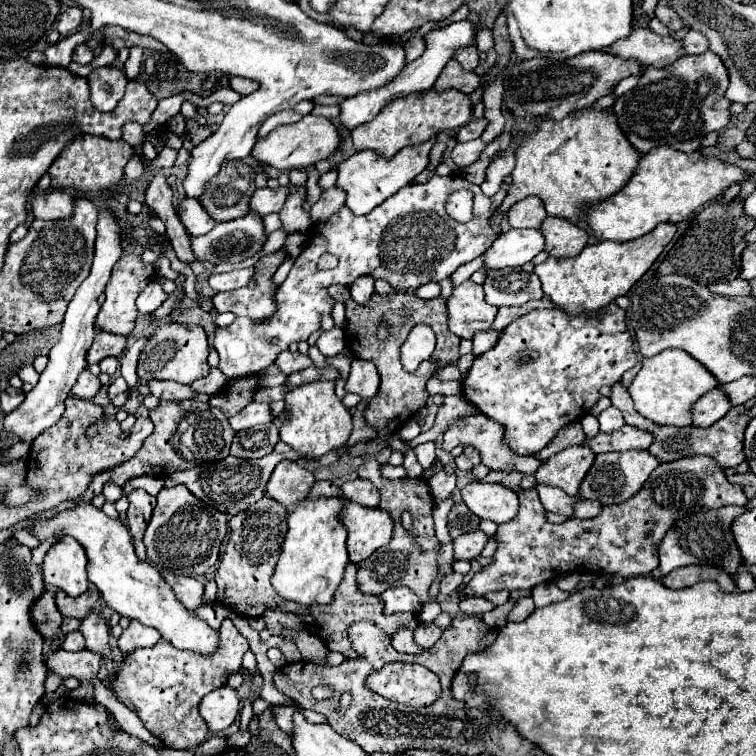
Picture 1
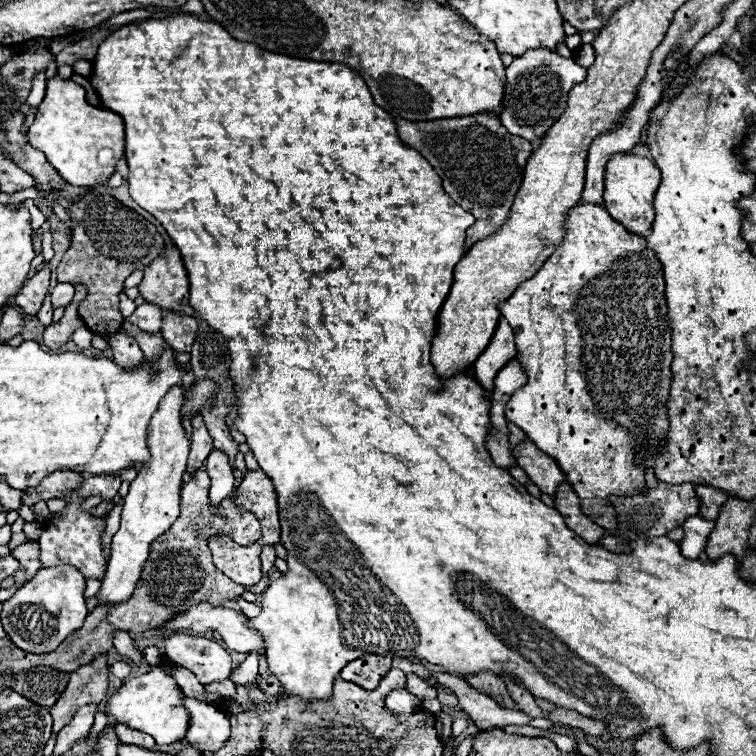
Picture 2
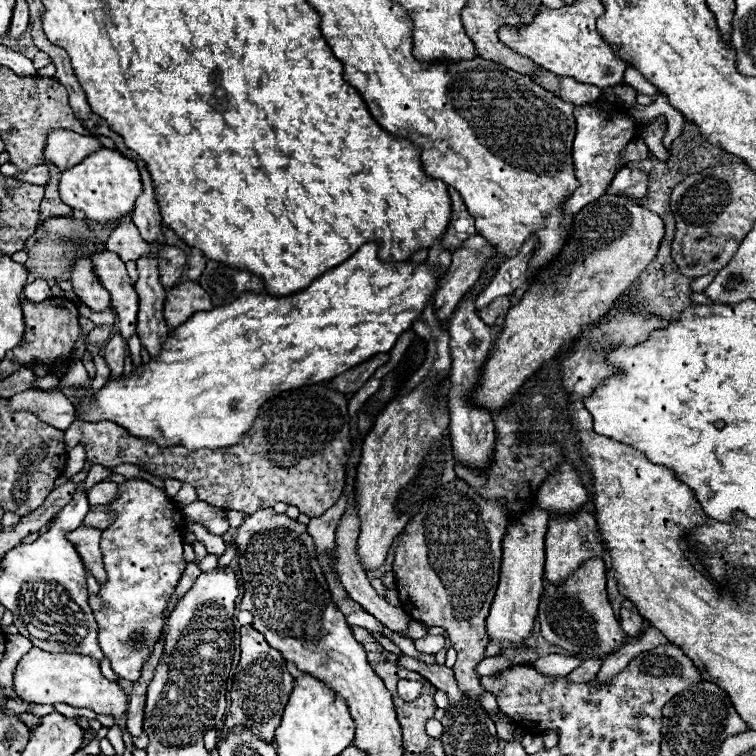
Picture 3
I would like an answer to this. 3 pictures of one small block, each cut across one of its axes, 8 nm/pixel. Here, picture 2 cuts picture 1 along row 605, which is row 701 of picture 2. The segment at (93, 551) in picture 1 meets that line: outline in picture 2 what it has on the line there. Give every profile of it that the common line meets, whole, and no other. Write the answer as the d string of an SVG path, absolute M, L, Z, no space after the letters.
M158 666L146 674L130 678L120 688L116 688L112 696L108 698L106 714L108 714L110 724L124 722L126 726L134 730L154 736L156 744L172 744L172 742L182 740L186 736L188 720L190 720L186 708L182 706L178 684L170 676L166 676Z

